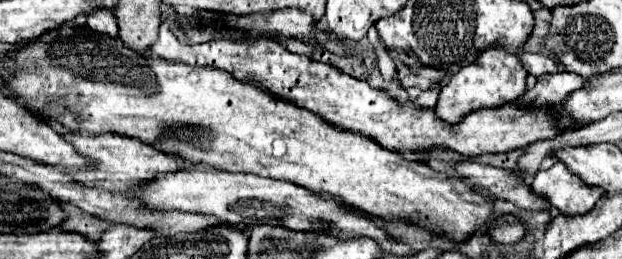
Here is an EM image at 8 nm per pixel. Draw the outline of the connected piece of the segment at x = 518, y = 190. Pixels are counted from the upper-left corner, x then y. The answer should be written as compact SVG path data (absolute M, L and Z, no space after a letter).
M458 163L456 165L458 175L468 179L468 183L476 187L484 187L484 191L496 199L504 199L514 203L520 209L550 209L550 203L546 197L540 197L530 189L530 185L518 177L514 171L498 169L492 165L480 165L480 163Z

